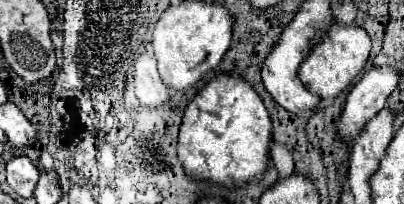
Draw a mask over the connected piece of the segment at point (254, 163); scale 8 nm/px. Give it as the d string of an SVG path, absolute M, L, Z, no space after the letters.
M216 74L188 102L180 136L178 156L188 176L216 184L244 184L266 168L272 140L272 122L262 98L236 74Z

